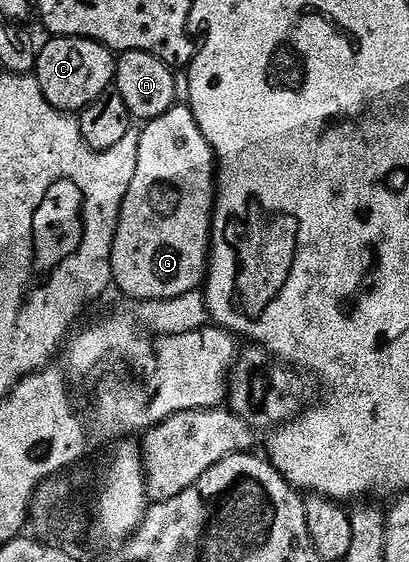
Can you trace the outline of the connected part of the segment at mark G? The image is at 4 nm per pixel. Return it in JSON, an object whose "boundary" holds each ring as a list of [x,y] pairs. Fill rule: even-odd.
{"boundary":[[[175,105],[170,107],[168,109],[168,113],[164,113],[160,117],[149,120],[149,122],[147,122],[145,126],[141,128],[141,132],[142,136],[140,137],[140,153],[136,157],[136,177],[132,177],[132,185],[128,189],[128,193],[122,202],[122,212],[118,218],[118,228],[114,234],[114,244],[112,245],[112,253],[110,254],[110,268],[114,274],[112,283],[115,288],[119,287],[119,289],[122,290],[128,298],[138,299],[137,301],[145,301],[147,299],[171,299],[172,297],[180,297],[180,293],[192,293],[193,291],[199,290],[199,288],[201,288],[204,283],[206,265],[210,258],[210,217],[214,210],[214,192],[216,190],[216,160],[213,151],[211,151],[210,146],[208,145],[208,141],[204,137],[204,133],[200,131],[200,125],[196,125],[196,117],[190,111],[189,106],[182,105],[181,107],[181,105]]]}

